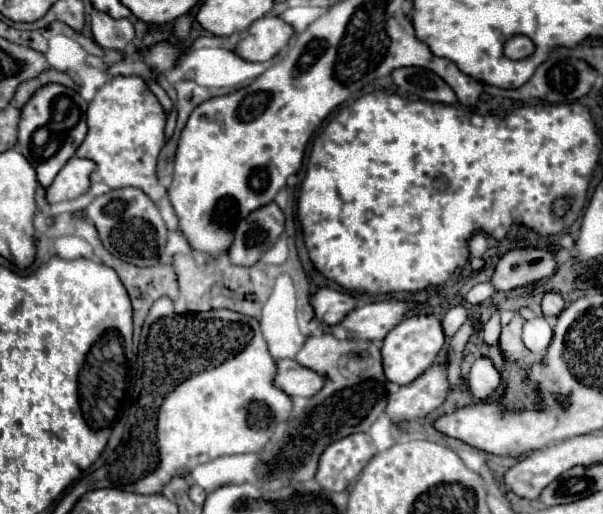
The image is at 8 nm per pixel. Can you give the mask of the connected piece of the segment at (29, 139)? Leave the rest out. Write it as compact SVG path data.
M45 85L33 99L23 107L21 121L19 121L19 139L17 151L31 163L37 173L37 181L43 189L47 189L55 175L63 169L63 165L75 155L79 145L87 135L85 123L87 101L69 87L63 85Z

